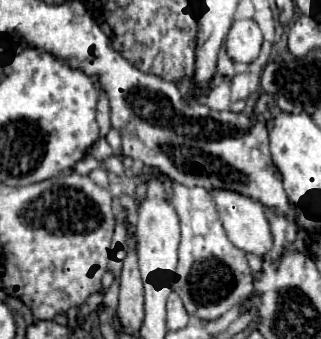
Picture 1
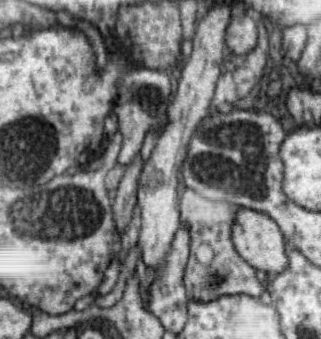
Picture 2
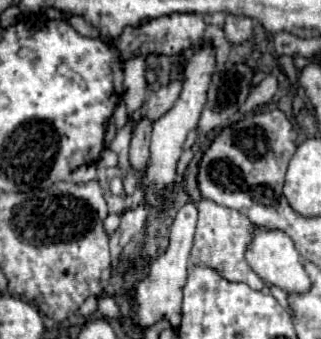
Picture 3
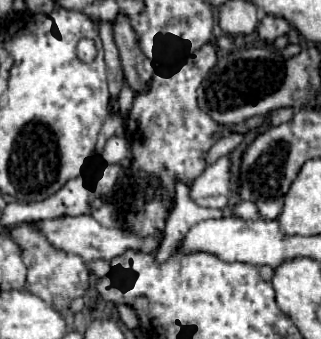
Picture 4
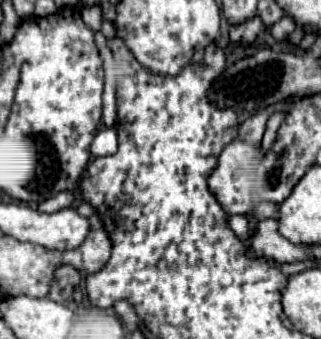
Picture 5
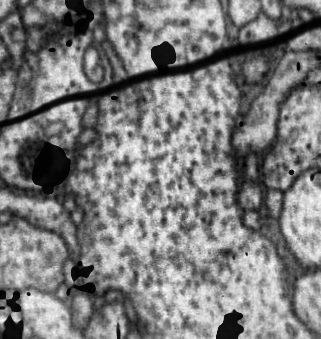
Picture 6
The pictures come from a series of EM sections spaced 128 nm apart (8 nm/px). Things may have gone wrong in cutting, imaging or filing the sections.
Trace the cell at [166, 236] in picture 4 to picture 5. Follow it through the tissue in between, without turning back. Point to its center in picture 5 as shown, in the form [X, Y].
[241, 225]

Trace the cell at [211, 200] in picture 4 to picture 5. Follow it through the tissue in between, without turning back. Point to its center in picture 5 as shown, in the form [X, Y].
[231, 181]

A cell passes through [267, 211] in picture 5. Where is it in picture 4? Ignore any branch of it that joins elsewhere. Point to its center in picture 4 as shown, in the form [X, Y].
[244, 210]

